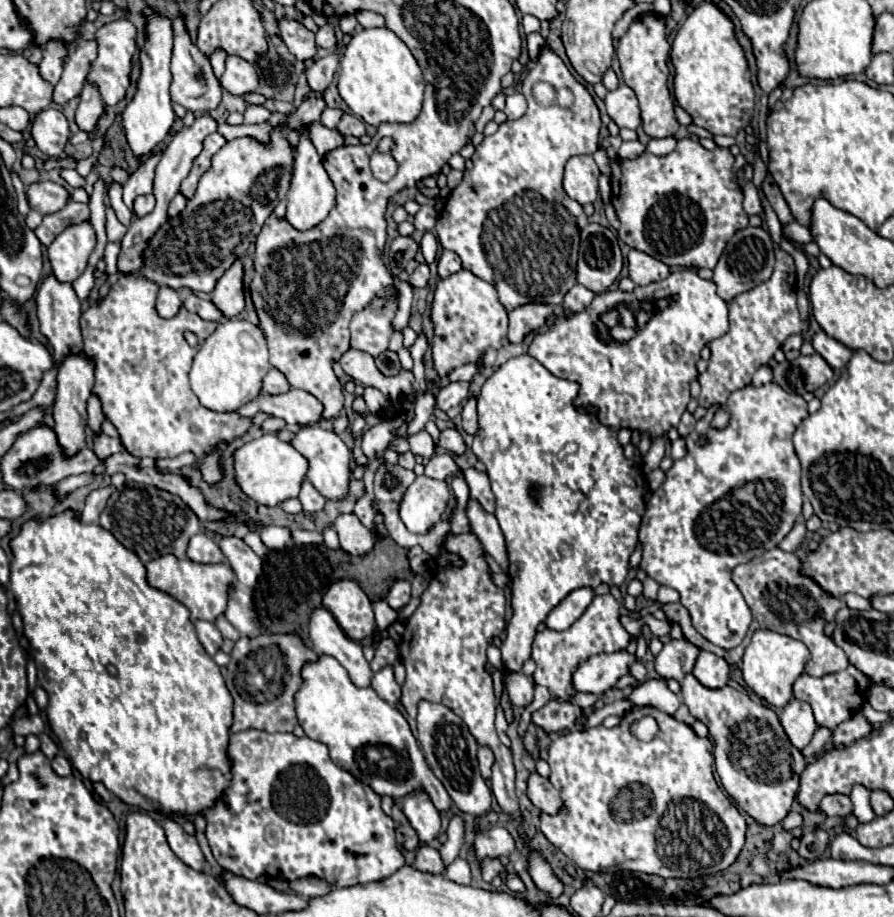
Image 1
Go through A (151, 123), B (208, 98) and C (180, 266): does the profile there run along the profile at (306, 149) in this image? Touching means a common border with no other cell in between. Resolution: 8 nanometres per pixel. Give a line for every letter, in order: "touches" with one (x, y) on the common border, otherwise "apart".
A: apart
B: apart
C: touches (291, 176)

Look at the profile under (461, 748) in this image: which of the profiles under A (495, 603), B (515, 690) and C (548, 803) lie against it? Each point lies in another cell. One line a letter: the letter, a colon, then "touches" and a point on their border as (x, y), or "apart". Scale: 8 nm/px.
A: touches (452, 711)
B: apart
C: apart

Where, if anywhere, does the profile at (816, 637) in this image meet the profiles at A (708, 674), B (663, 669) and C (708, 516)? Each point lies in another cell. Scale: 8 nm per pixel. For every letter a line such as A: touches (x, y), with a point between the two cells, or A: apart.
A: touches (717, 655)
B: touches (692, 643)
C: touches (710, 641)

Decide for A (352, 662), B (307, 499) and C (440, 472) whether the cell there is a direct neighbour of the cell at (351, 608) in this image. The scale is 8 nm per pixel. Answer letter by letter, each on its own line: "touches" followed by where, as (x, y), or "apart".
A: touches (339, 625)
B: apart
C: apart

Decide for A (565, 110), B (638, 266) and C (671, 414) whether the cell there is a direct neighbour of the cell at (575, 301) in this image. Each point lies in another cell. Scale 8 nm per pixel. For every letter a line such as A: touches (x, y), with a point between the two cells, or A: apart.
A: touches (566, 293)
B: apart
C: touches (581, 309)

